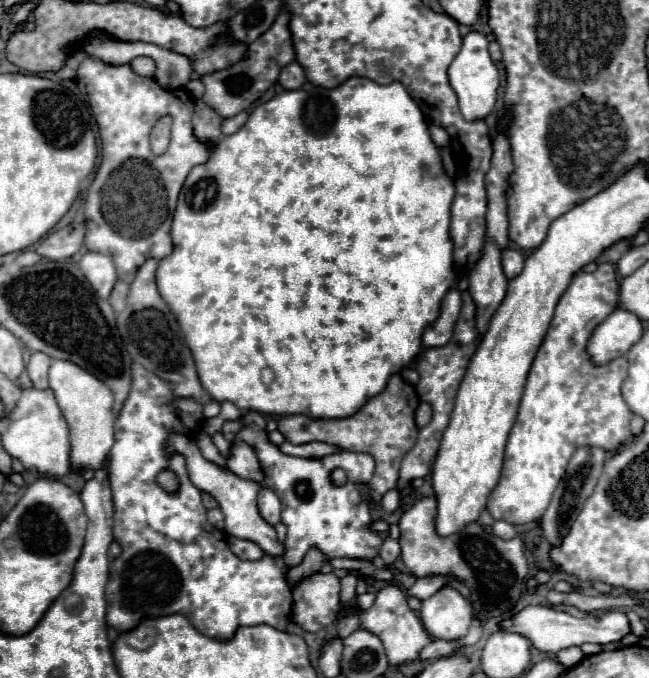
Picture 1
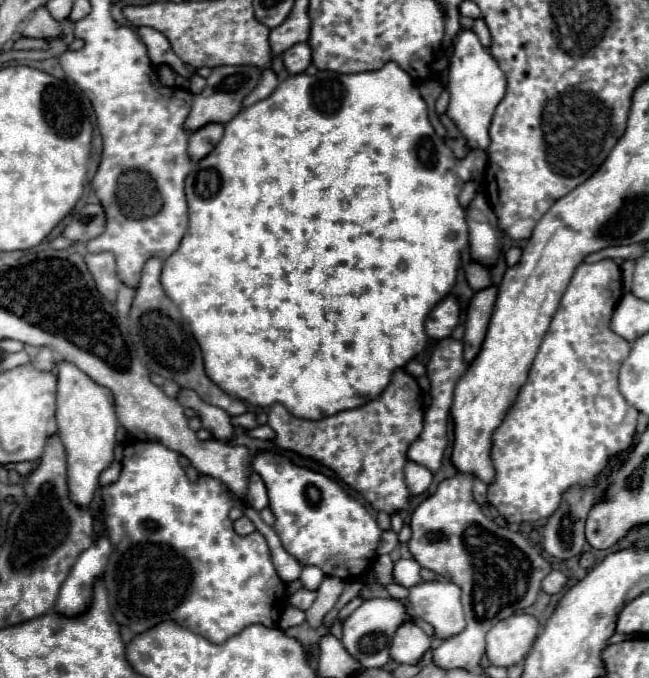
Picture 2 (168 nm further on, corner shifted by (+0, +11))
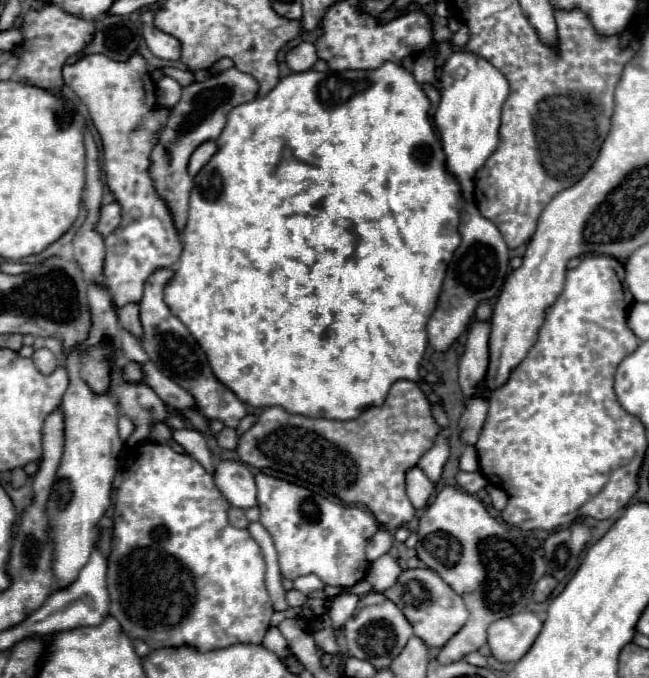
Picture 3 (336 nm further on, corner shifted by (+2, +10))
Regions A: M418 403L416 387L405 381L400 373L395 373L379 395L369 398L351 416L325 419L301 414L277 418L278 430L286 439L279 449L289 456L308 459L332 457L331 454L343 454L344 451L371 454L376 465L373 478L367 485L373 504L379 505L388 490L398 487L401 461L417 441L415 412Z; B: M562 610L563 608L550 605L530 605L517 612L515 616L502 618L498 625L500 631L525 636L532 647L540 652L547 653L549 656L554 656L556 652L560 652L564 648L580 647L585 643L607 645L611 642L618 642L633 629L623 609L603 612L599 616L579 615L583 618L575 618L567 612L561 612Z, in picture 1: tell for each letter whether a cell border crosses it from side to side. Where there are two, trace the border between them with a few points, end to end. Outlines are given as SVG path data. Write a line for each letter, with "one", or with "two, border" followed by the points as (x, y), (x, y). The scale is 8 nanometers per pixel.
A: two, border (286, 441), (288, 440), (296, 444), (312, 440), (324, 441), (337, 445), (343, 451)
B: one

